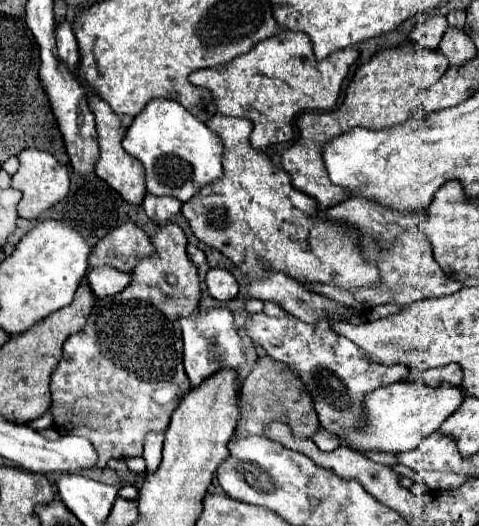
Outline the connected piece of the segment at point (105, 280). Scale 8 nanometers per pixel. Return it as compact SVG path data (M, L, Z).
M109 265L95 267L87 273L87 285L91 287L97 299L123 291L125 285L129 285L129 281L131 281L131 273L121 273Z

